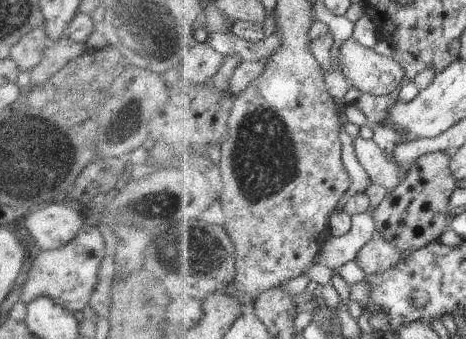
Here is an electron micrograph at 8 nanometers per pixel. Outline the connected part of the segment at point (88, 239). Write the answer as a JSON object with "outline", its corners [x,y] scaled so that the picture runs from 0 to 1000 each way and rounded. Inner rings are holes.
{"outline":[[[195,652],[182,658],[170,676],[170,687],[144,714],[144,723],[112,737],[82,740],[79,758],[58,799],[58,829],[49,835],[43,888],[62,900],[79,876],[97,870],[152,923],[180,917],[208,841],[208,799],[223,761],[223,740],[225,711],[212,673]]]}

